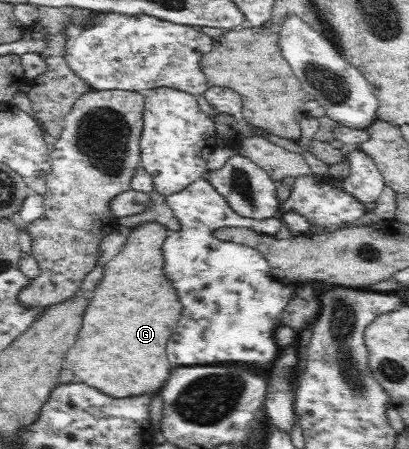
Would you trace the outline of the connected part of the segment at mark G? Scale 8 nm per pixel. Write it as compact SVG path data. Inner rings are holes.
M144 222L132 228L132 233L121 252L106 266L102 281L92 292L90 306L84 312L82 326L74 347L65 354L68 368L75 374L75 381L92 386L114 398L126 398L158 392L170 376L172 366L166 356L166 342L178 324L178 298L174 298L174 290L166 286L166 278L158 274L162 270L162 248L168 229L161 223Z

